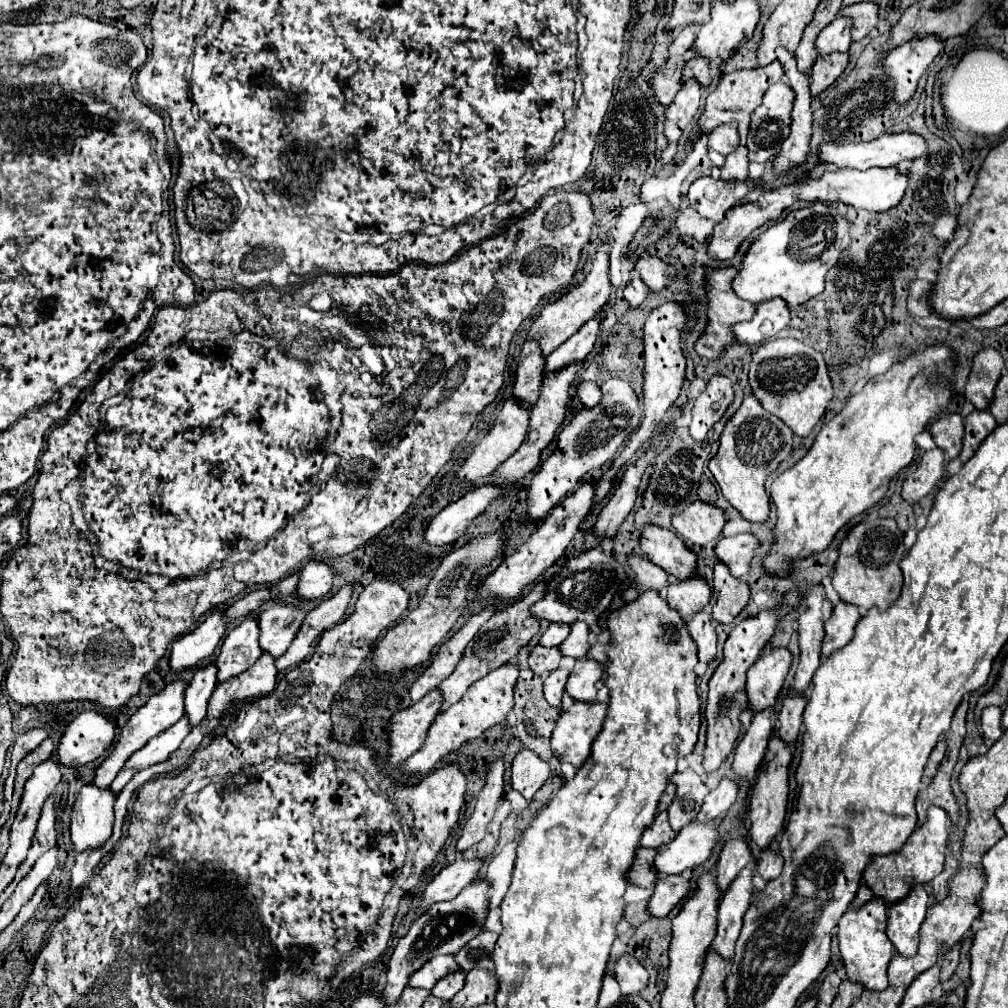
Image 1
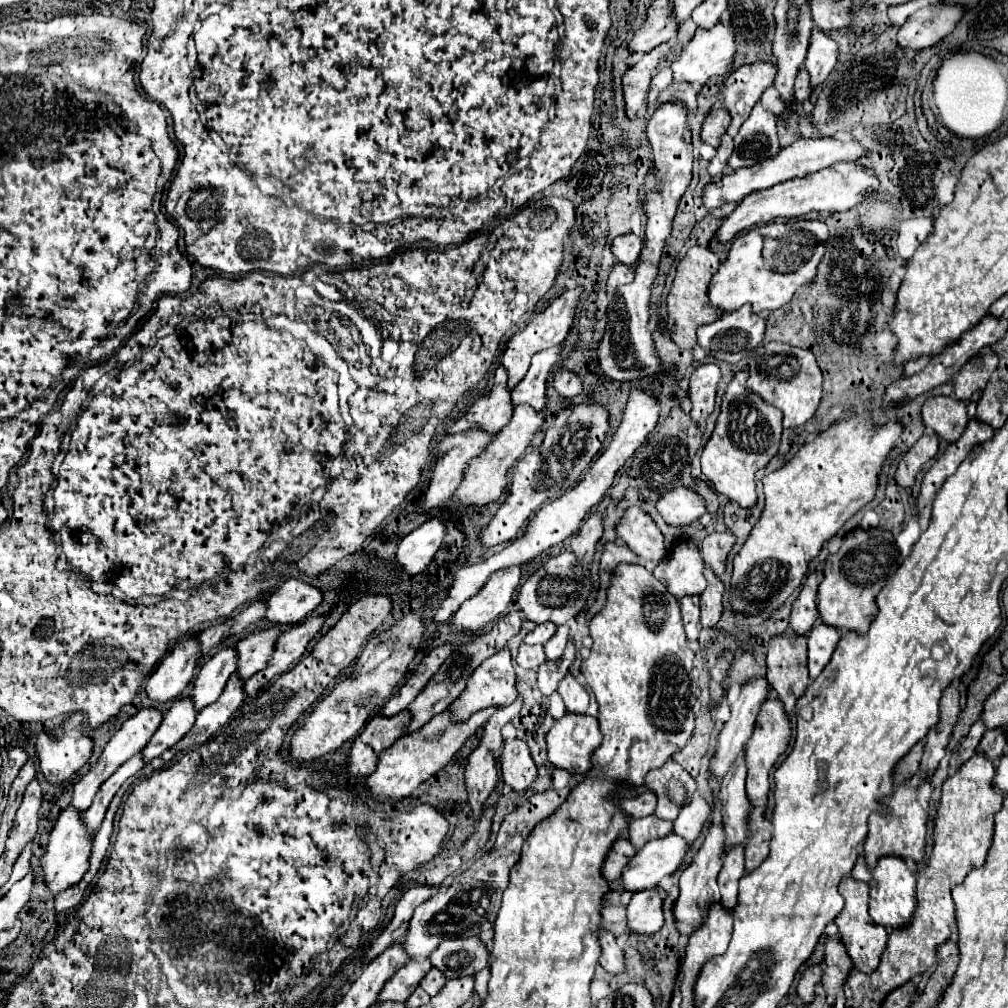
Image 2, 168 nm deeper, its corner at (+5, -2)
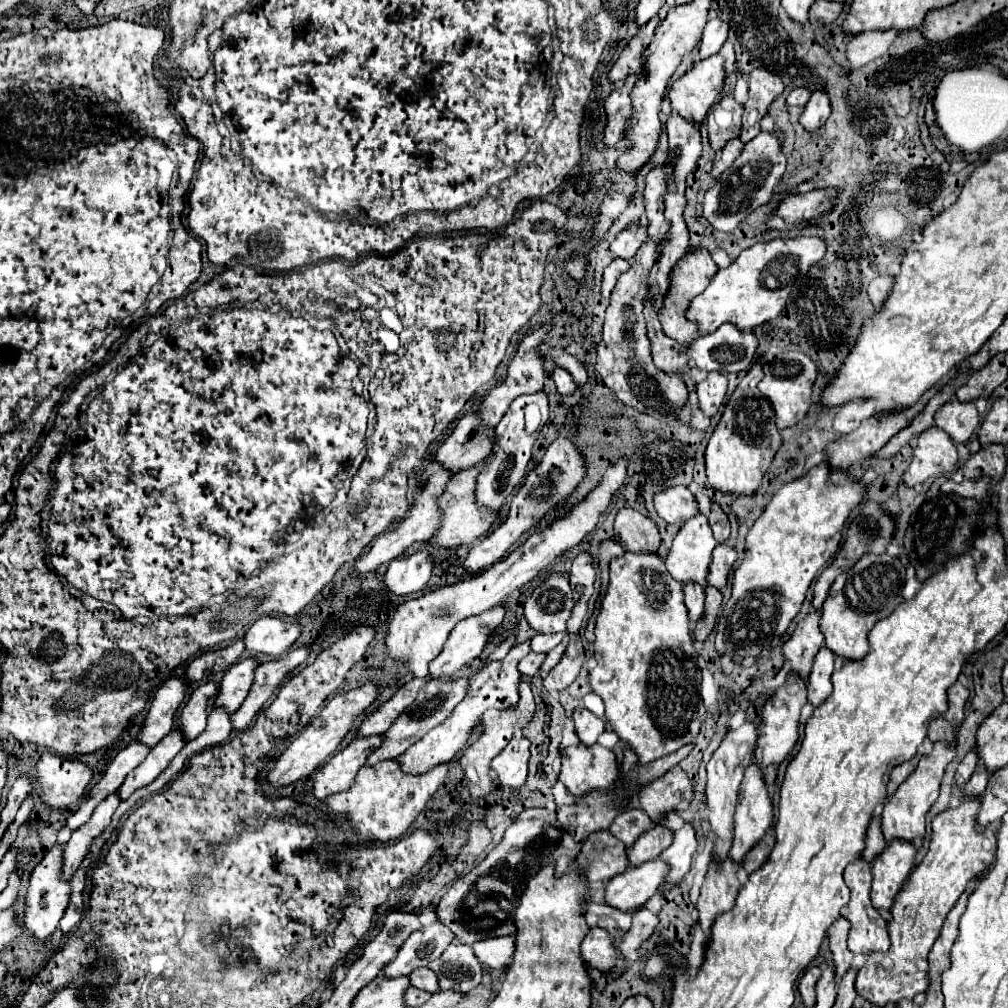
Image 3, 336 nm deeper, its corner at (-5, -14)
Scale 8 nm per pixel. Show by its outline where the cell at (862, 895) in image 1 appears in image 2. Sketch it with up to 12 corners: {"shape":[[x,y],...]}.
{"shape":[[858,858],[852,878],[870,882],[872,874],[868,870],[866,862]]}

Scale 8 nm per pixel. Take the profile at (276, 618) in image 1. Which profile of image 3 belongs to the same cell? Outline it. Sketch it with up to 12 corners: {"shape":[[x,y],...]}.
{"shape":[[240,660],[218,682],[214,708],[234,714],[248,696],[256,660]]}

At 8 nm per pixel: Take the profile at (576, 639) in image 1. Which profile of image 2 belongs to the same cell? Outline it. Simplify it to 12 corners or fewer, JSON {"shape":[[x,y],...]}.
{"shape":[[558,626],[544,646],[548,660],[562,658],[570,642],[570,626]]}

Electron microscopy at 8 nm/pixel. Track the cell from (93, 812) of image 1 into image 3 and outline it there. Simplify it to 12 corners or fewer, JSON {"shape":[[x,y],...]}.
{"shape":[[64,844],[32,870],[20,926],[46,940],[68,906]]}

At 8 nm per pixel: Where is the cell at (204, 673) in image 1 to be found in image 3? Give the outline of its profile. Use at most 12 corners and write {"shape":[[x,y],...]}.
{"shape":[[172,730],[116,790],[120,800],[154,782],[182,750],[180,730]]}

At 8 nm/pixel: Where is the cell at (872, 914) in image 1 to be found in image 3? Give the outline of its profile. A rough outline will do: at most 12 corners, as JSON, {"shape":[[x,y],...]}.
{"shape":[[870,864],[844,870],[848,950],[888,950],[886,920],[870,902]]}

